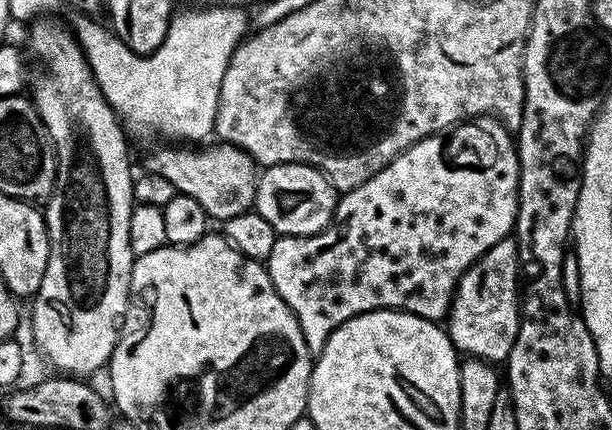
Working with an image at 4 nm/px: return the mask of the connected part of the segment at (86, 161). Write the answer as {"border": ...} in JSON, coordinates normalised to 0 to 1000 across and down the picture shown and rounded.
{"border":[[[62,42],[46,58],[49,63],[47,121],[67,147],[67,160],[56,177],[52,170],[51,177],[51,205],[54,195],[51,230],[54,244],[60,251],[62,265],[67,267],[74,298],[80,305],[80,326],[87,333],[93,358],[93,423],[87,430],[85,456],[80,458],[70,484],[74,523],[80,547],[80,607],[77,609],[77,628],[70,637],[70,656],[64,665],[60,686],[52,691],[51,698],[51,707],[54,707],[54,791],[60,798],[62,814],[93,853],[88,858],[95,867],[118,870],[126,879],[139,879],[144,877],[144,865],[158,865],[163,856],[167,863],[176,849],[181,823],[191,802],[191,784],[204,742],[204,723],[211,716],[211,658],[214,656],[214,628],[217,626],[217,607],[221,602],[214,581],[214,563],[211,560],[211,519],[217,505],[217,486],[221,481],[217,463],[221,400],[211,393],[211,335],[204,328],[203,302],[198,300],[199,281],[158,198],[131,98],[126,95],[126,86],[111,63],[106,63],[108,67],[98,65],[87,47],[90,44]]]}

